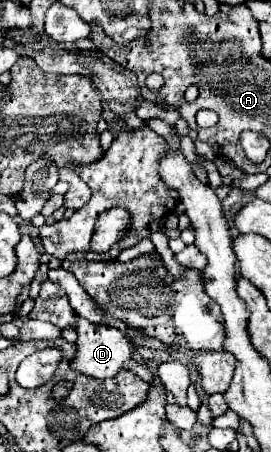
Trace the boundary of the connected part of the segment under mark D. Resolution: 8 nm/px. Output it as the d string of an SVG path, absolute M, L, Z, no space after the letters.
M76 314L76 334L78 334L78 340L76 340L78 350L76 350L76 356L72 360L72 368L86 374L86 376L98 378L98 380L114 378L124 368L126 362L134 360L134 352L140 348L136 338L126 336L116 328L92 324L86 318L82 318L80 314Z

